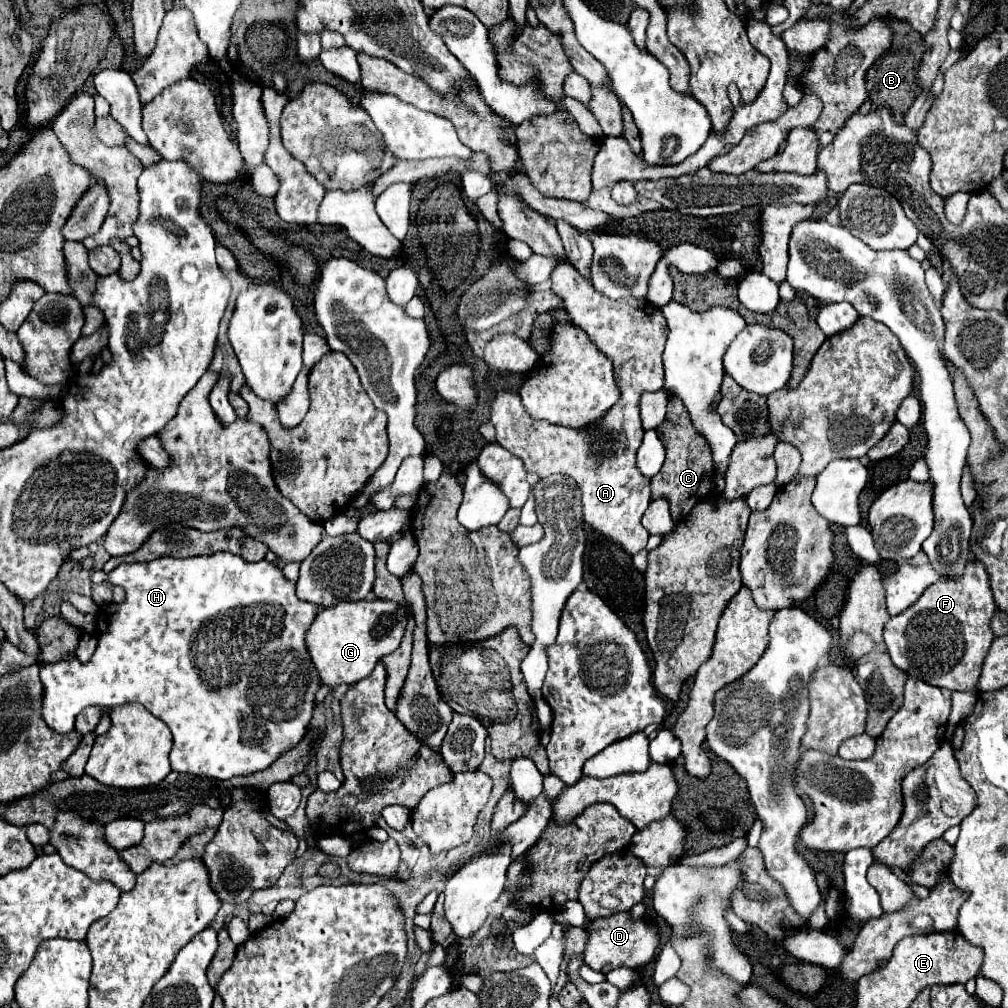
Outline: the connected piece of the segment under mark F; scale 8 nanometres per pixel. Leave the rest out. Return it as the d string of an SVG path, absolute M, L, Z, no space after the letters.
M971 560L959 580L937 580L921 598L905 612L893 616L885 624L885 644L891 662L931 686L959 692L977 692L981 666L995 638L991 620L995 616L995 600L989 588L985 568Z

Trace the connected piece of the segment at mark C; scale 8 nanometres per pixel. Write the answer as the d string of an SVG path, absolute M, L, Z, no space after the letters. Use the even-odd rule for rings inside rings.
M669 398L667 416L657 428L657 434L665 446L667 458L661 470L651 478L651 500L665 498L671 506L673 520L681 522L689 516L693 506L699 500L703 500L713 488L715 470L711 464L711 450L707 448L707 442L703 440L703 436L699 436L695 428L691 428L691 420L687 420L687 410L675 398Z

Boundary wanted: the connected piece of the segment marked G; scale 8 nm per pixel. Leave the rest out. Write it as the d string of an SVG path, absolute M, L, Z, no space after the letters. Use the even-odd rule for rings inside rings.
M381 598L345 600L321 610L307 632L307 648L319 668L321 682L335 688L339 684L355 684L369 676L383 656L399 648L409 616L407 606Z

